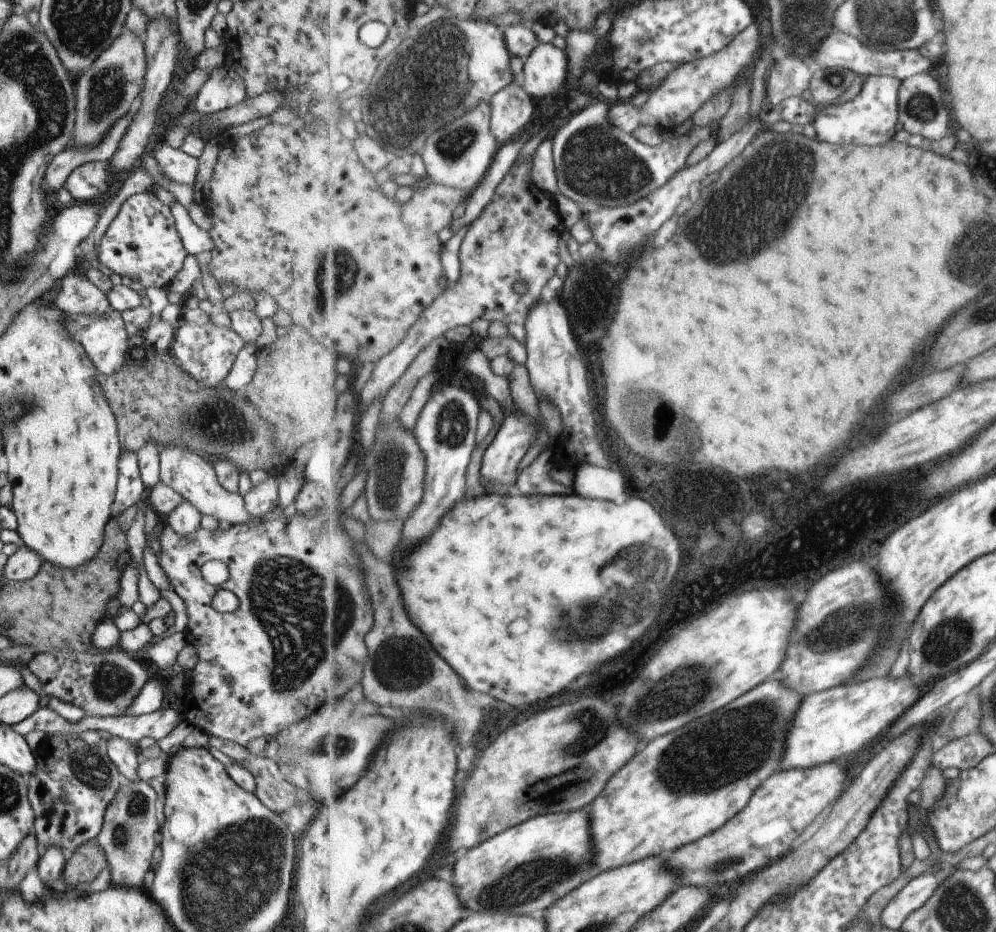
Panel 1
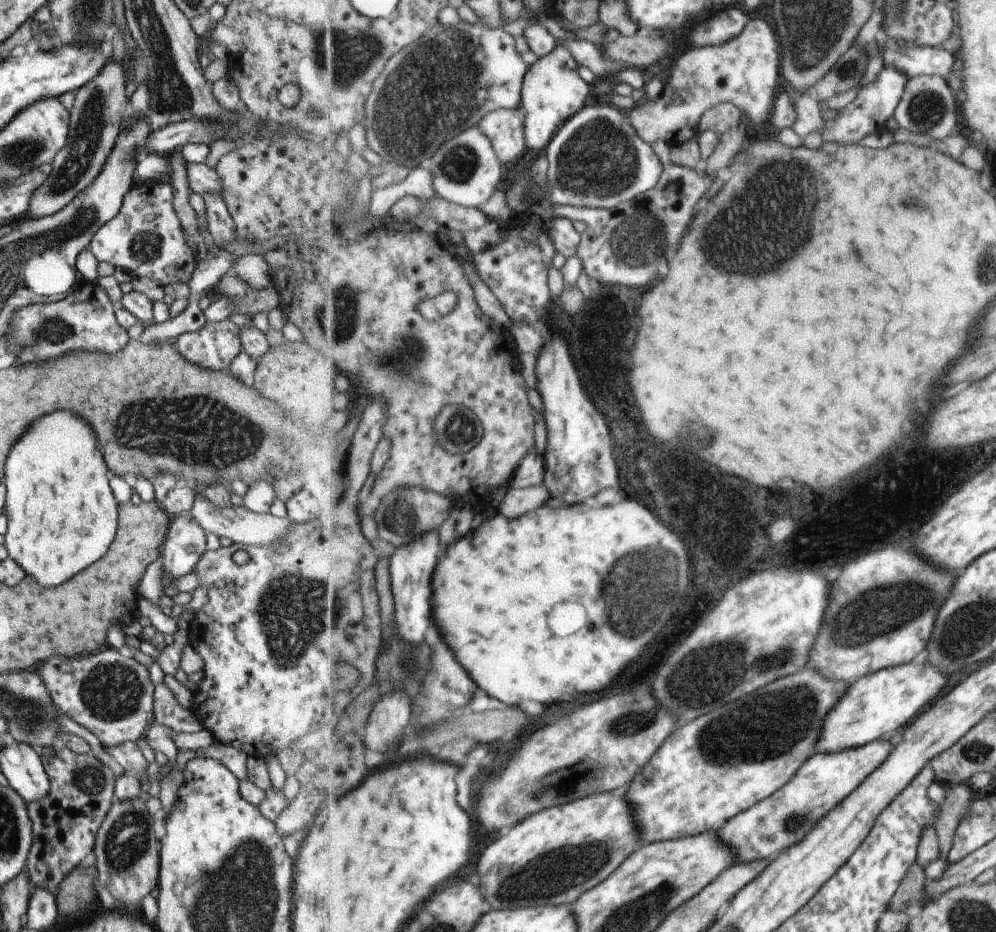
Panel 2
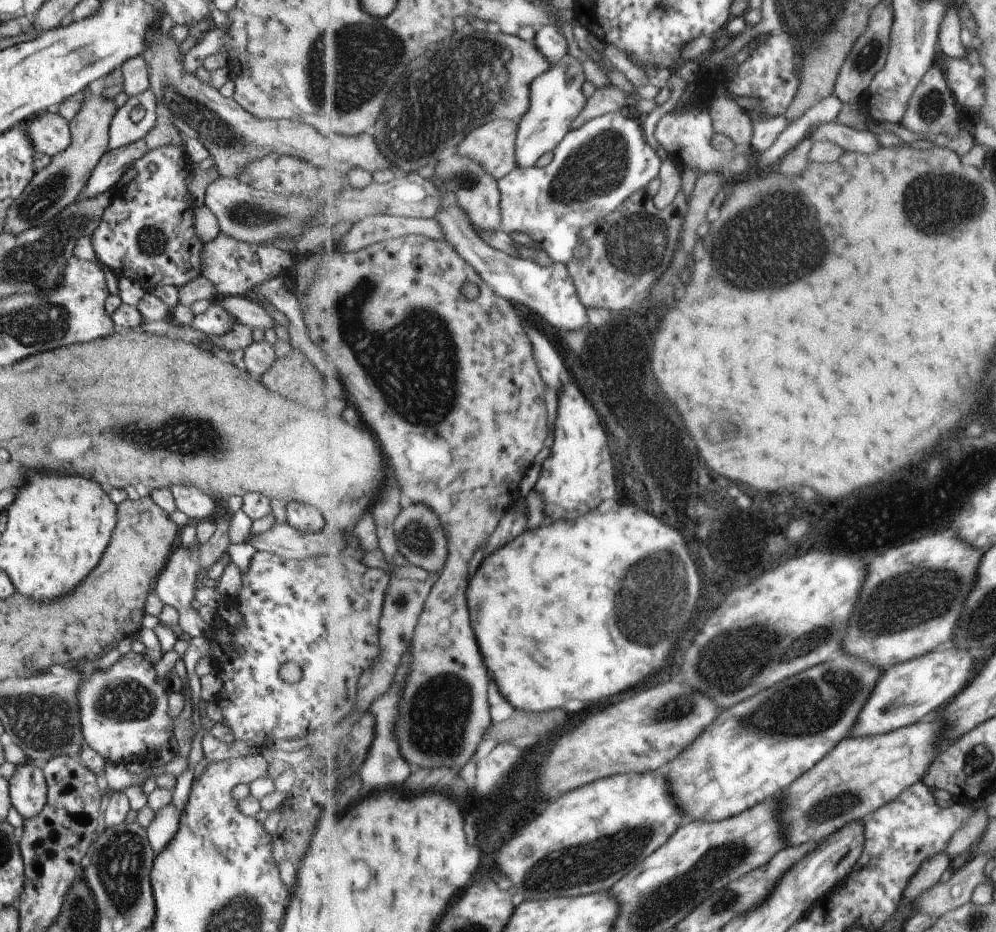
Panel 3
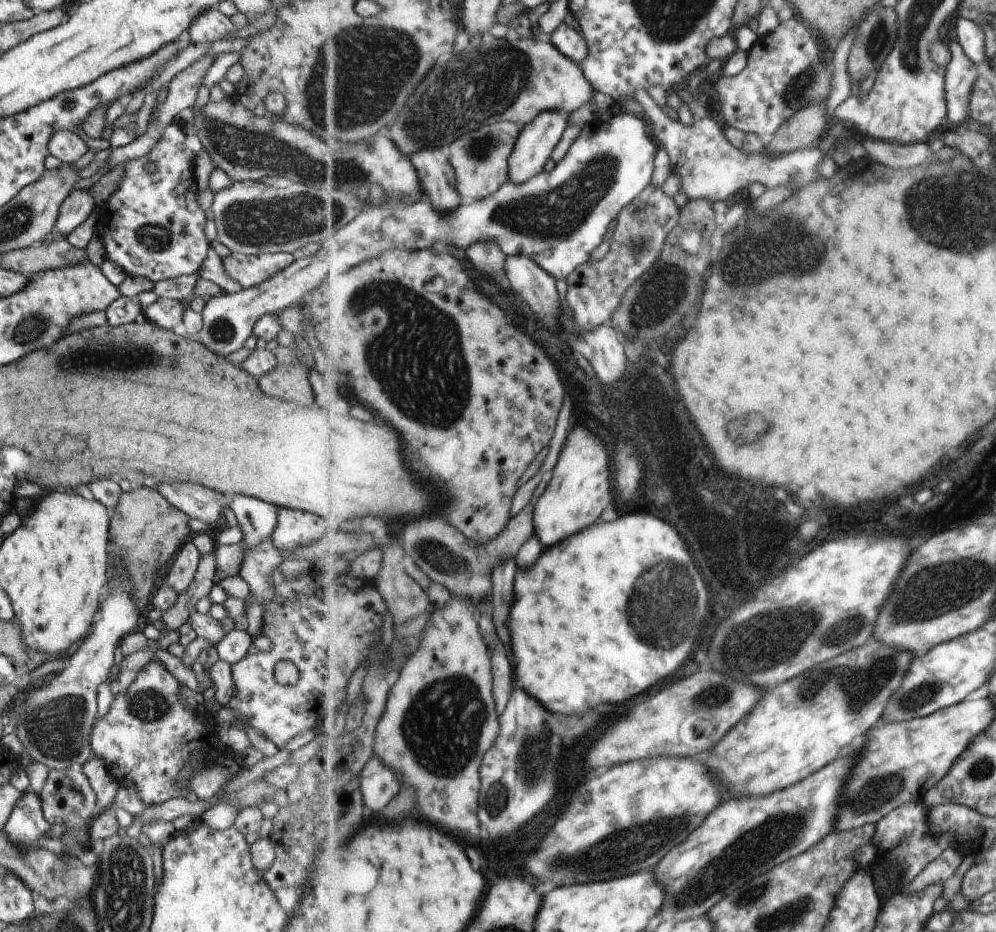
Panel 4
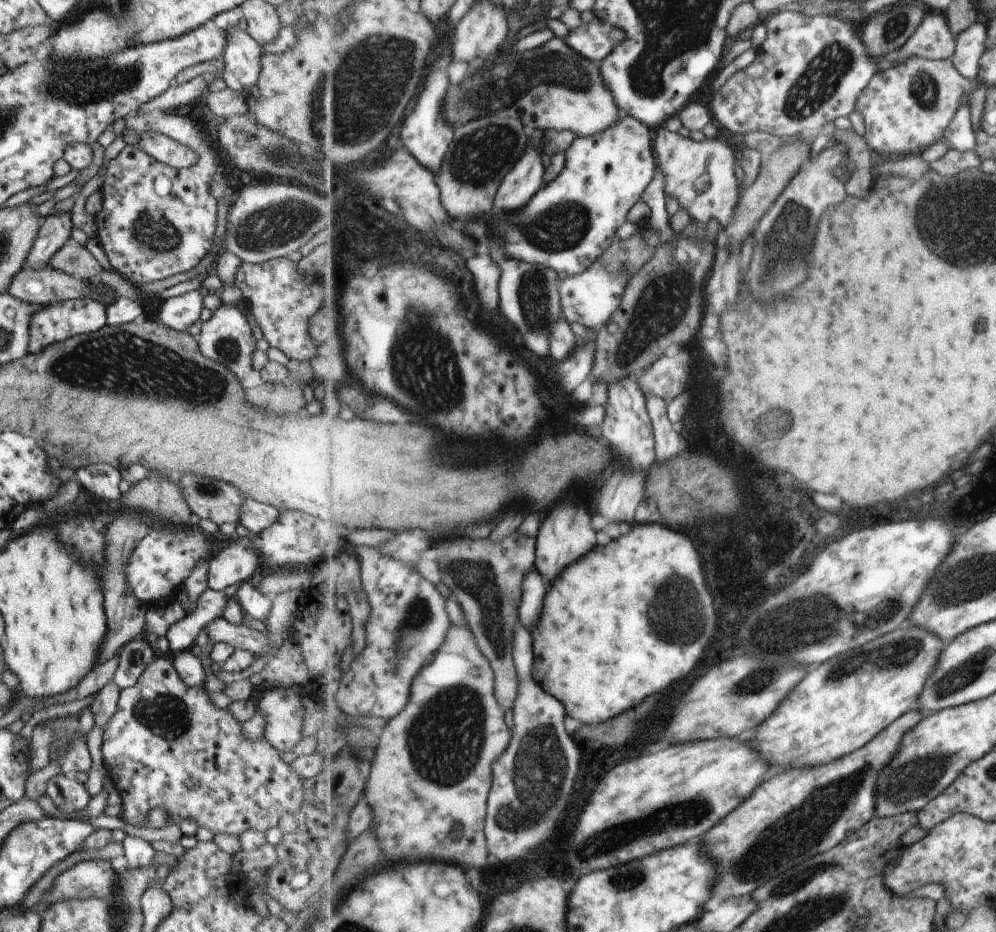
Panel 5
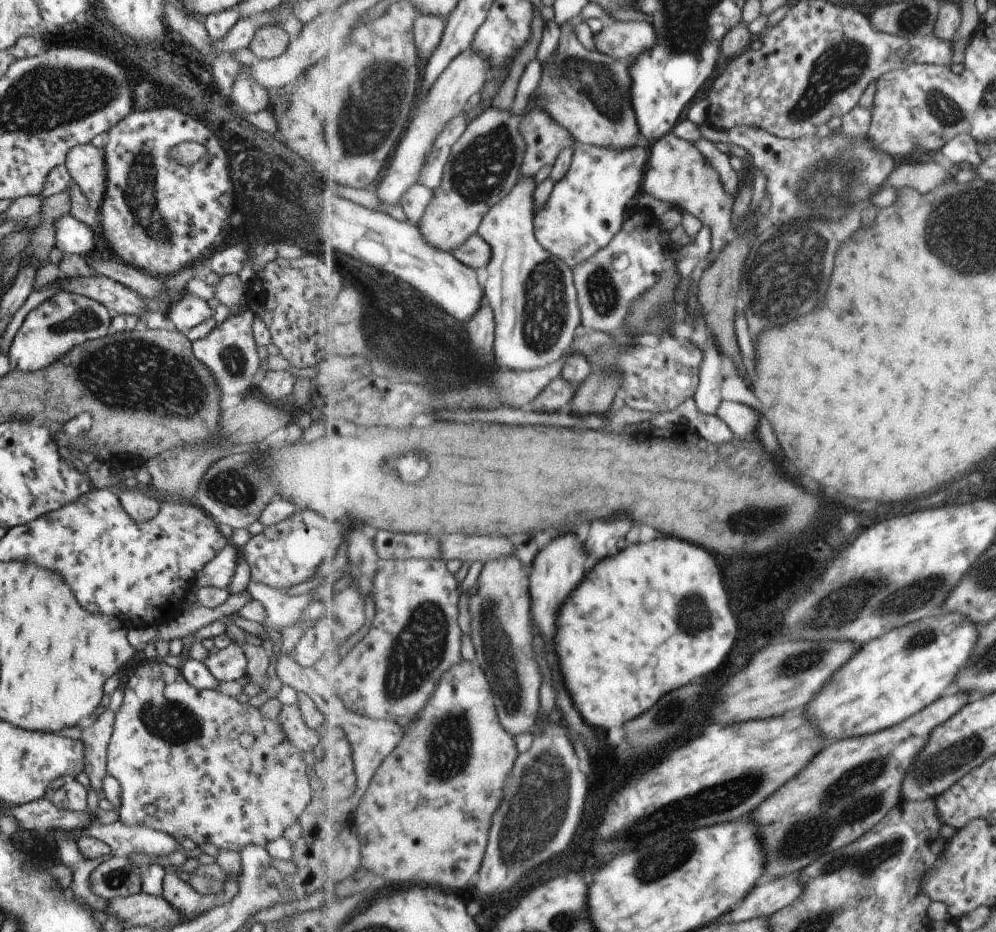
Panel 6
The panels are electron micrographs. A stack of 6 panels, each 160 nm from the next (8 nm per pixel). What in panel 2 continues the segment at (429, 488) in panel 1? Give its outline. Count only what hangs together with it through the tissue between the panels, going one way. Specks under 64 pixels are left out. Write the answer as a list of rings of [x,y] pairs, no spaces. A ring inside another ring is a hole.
[[[449,405],[437,415],[434,424],[437,442],[446,451],[460,455],[472,451],[483,438],[481,419],[463,405]],[[439,529],[425,532],[409,544],[395,547],[390,558],[390,573],[392,576],[392,591],[396,604],[397,626],[402,637],[408,643],[421,643],[428,639],[431,632],[431,578],[441,554]]]

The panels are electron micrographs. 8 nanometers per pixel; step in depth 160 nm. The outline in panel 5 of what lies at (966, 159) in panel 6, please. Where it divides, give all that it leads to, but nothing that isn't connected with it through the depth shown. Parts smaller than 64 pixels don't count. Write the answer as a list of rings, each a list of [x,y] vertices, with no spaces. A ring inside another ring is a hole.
[[[965,103],[956,112],[955,119],[949,124],[945,131],[943,141],[948,148],[960,150],[961,152],[973,151],[976,148],[976,131],[971,120],[971,106]]]

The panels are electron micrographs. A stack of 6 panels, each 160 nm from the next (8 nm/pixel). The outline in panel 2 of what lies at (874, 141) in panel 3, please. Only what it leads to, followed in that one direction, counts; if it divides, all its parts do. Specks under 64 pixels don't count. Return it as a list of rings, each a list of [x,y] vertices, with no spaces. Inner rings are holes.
[[[797,90],[794,93],[794,101],[798,110],[797,134],[801,138],[807,138],[807,134],[823,130],[823,116],[819,114],[820,104],[813,91]]]

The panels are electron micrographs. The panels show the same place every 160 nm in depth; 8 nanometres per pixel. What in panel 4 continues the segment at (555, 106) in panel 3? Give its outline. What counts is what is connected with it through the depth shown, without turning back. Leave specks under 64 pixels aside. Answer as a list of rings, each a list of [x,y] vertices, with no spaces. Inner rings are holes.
[[[561,109],[545,111],[537,115],[531,123],[527,123],[521,130],[517,139],[515,150],[510,159],[510,178],[516,183],[527,183],[545,170],[545,164],[552,158],[553,151],[564,138],[564,132],[568,130],[572,114]]]

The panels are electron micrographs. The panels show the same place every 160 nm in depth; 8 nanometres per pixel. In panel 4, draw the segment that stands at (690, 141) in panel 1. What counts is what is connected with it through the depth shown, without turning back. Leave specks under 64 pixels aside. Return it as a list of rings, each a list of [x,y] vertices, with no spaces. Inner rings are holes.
[[[615,103],[609,112],[595,117],[582,130],[581,136],[571,145],[563,160],[556,163],[551,171],[540,172],[527,183],[519,184],[510,178],[497,192],[484,199],[463,201],[453,213],[441,213],[440,209],[436,209],[425,198],[405,207],[363,211],[349,224],[341,227],[335,236],[327,234],[318,246],[297,255],[289,266],[262,280],[257,286],[241,289],[233,294],[223,292],[219,296],[208,298],[200,312],[202,327],[196,339],[215,355],[227,358],[227,354],[245,346],[245,339],[251,335],[252,326],[260,316],[280,312],[285,307],[301,305],[308,292],[329,273],[335,278],[337,274],[353,270],[364,260],[397,248],[414,251],[433,247],[436,250],[439,244],[442,248],[460,254],[479,239],[491,239],[500,244],[506,254],[525,254],[551,276],[567,280],[577,267],[591,258],[591,252],[603,242],[607,230],[620,212],[652,183],[657,153],[657,144],[647,134],[647,124],[643,122],[643,118],[639,118],[637,114],[625,114]]]

